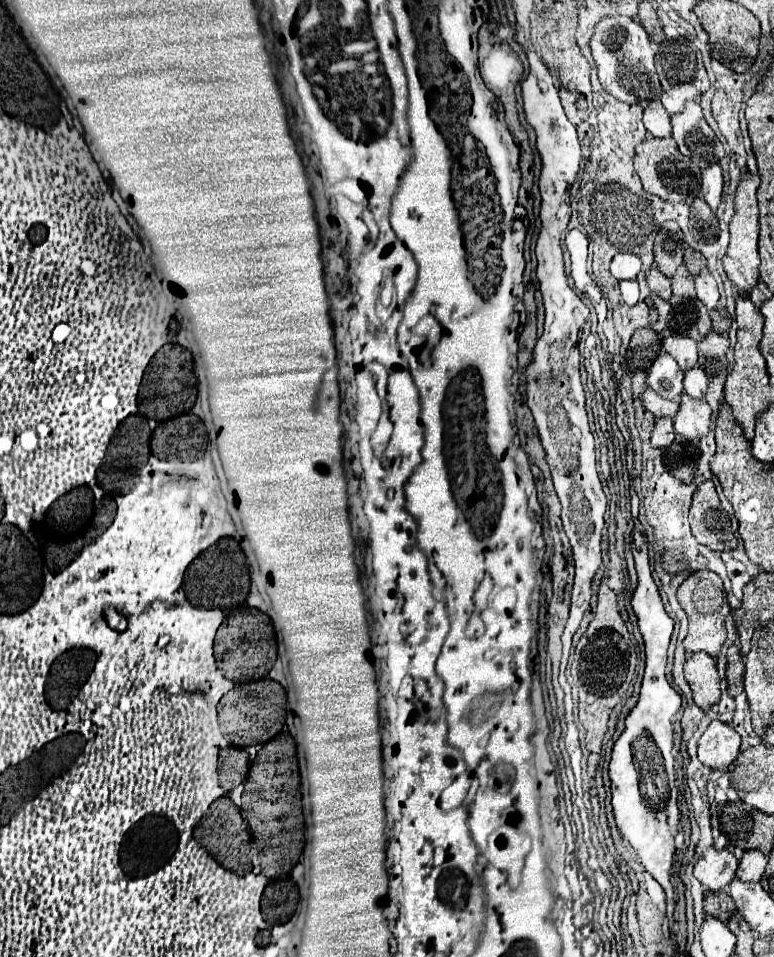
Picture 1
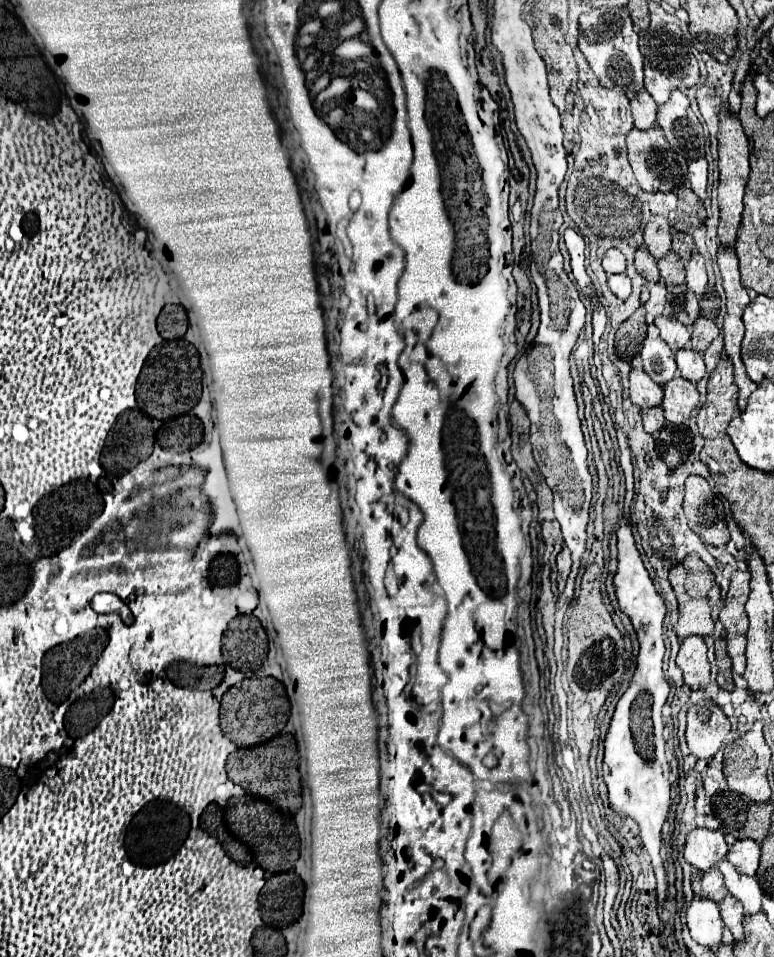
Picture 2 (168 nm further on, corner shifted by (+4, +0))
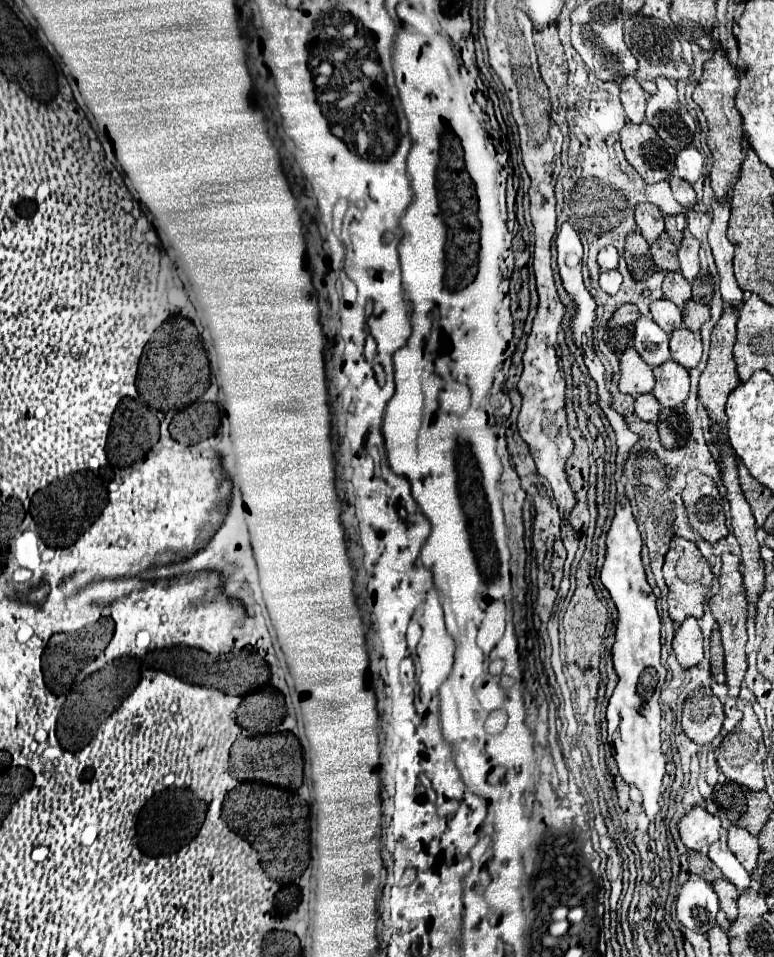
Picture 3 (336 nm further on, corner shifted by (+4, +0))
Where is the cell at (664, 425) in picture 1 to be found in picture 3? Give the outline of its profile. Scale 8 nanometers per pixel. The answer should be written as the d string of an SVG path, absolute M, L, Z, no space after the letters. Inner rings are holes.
M652 393L648 395L640 395L634 403L634 411L642 421L648 423L658 423L658 413L660 413L660 403L656 401L656 397Z

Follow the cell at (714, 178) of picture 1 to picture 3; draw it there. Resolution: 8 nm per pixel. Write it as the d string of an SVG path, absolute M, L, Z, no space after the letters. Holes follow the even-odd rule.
M686 147L676 155L676 171L684 181L694 185L704 175L704 157L696 147Z

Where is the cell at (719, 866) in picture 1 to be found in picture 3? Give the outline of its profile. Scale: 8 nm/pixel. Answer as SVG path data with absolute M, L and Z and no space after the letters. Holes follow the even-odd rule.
M694 807L678 823L682 843L696 853L706 853L716 839L720 839L720 819L702 807Z

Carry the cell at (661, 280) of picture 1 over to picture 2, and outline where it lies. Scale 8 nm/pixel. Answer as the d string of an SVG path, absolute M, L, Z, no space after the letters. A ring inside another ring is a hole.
M644 247L636 249L634 267L636 267L636 271L638 271L646 281L656 283L656 281L660 279L660 273L658 273L658 267L656 267L656 259L654 259Z

